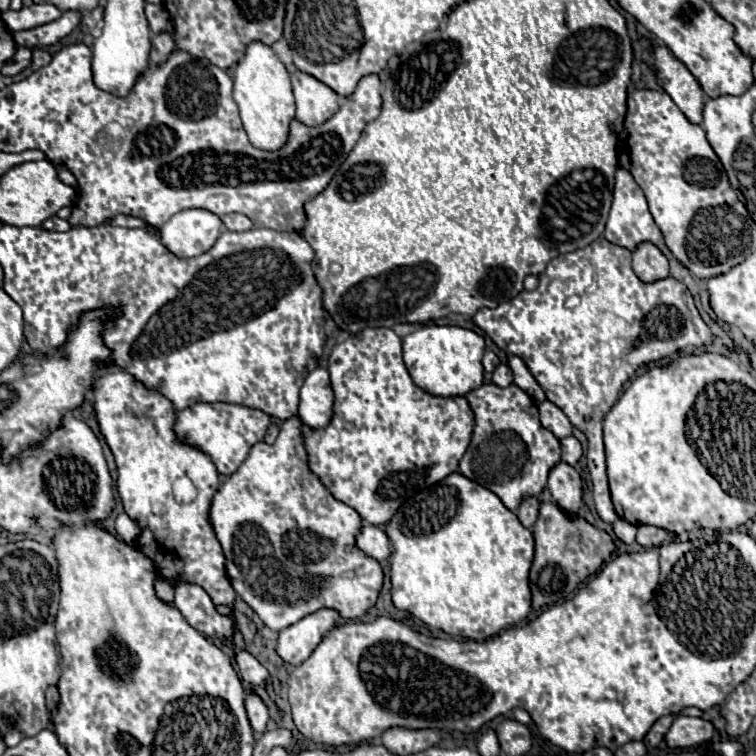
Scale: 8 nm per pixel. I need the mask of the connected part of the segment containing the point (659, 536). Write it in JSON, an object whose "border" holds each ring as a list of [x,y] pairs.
{"border":[[[640,526],[638,528],[638,534],[636,534],[636,542],[646,546],[646,548],[654,548],[654,546],[660,546],[662,542],[666,542],[670,538],[668,532],[664,530],[658,530],[654,526]]]}

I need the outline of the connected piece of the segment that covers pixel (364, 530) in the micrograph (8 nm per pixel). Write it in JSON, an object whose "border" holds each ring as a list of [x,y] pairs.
{"border":[[[362,524],[358,536],[356,536],[356,544],[358,548],[368,554],[374,560],[386,560],[390,556],[390,540],[386,536],[386,532],[378,526],[372,524]]]}

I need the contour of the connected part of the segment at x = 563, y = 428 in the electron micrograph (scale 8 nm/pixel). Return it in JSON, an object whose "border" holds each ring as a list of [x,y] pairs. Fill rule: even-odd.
{"border":[[[544,400],[538,404],[540,410],[540,422],[544,428],[548,428],[556,438],[566,438],[572,434],[572,424],[568,416],[550,400]]]}

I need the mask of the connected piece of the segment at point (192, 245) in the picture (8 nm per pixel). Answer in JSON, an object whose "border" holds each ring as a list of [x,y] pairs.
{"border":[[[194,208],[174,214],[166,224],[156,228],[156,236],[174,256],[186,260],[210,250],[222,234],[222,228],[224,224],[216,214]]]}

